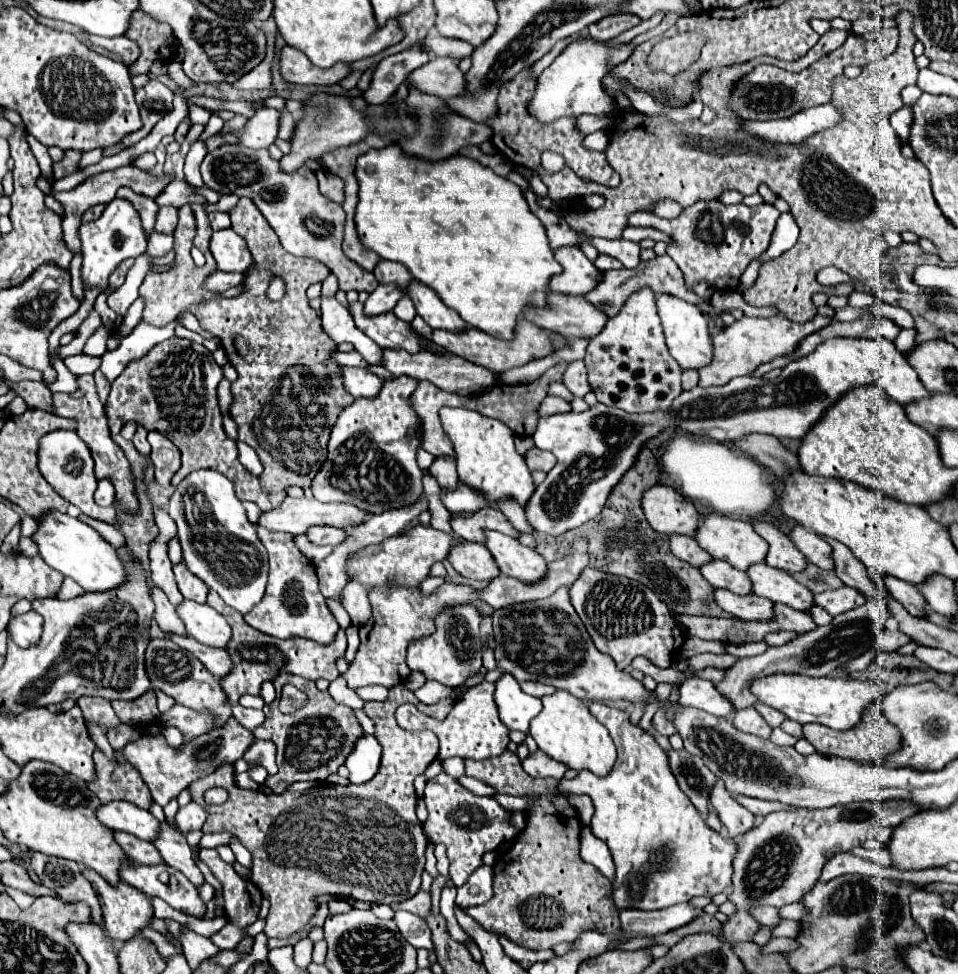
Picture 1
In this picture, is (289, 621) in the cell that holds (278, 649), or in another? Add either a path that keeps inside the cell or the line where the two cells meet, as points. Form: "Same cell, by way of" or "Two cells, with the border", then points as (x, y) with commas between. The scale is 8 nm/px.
Two cells, with the border (246, 623), (251, 628), (255, 628), (255, 630), (263, 634), (274, 636), (279, 640), (307, 639), (323, 645)

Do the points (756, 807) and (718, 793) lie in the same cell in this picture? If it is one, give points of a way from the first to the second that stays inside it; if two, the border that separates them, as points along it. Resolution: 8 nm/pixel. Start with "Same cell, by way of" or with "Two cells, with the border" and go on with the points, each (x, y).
Two cells, with the border (734, 795), (735, 800), (738, 800), (741, 806), (744, 806), (758, 819)

